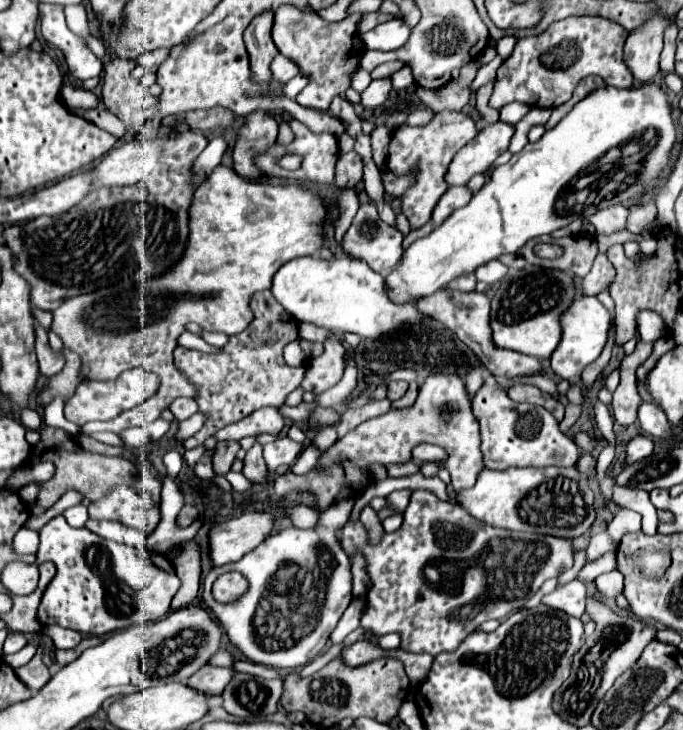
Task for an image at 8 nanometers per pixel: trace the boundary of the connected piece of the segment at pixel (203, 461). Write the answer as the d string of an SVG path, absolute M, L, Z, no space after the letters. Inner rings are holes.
M205 456L195 463L193 469L195 469L195 475L201 477L202 480L211 480L211 477L216 476L215 471L213 471L212 459Z

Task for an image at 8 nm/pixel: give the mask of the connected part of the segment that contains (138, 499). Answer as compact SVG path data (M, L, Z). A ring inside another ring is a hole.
M115 485L99 501L89 505L89 517L119 521L151 535L161 521L161 511L151 493L139 493L129 485Z

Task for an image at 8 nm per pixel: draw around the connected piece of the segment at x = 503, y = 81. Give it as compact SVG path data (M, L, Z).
M567 17L551 23L539 37L519 39L511 57L497 69L497 79L489 105L501 109L507 103L519 101L533 107L559 107L571 99L577 83L589 73L609 73L609 85L631 87L633 77L623 61L623 45L627 31L603 17Z

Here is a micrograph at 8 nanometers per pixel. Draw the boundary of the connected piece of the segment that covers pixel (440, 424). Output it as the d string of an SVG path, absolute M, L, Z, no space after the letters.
M429 375L419 391L417 401L405 409L389 409L385 415L369 419L349 431L333 447L329 447L321 457L316 468L307 475L295 475L287 471L275 479L275 493L283 497L289 489L307 489L317 495L319 507L325 511L329 505L341 499L357 499L369 479L365 467L373 461L405 463L411 461L411 449L421 443L433 443L447 451L449 455L449 473L453 489L469 489L475 485L475 477L485 469L483 455L479 449L479 423L473 417L471 401L465 391L465 383L457 375Z

